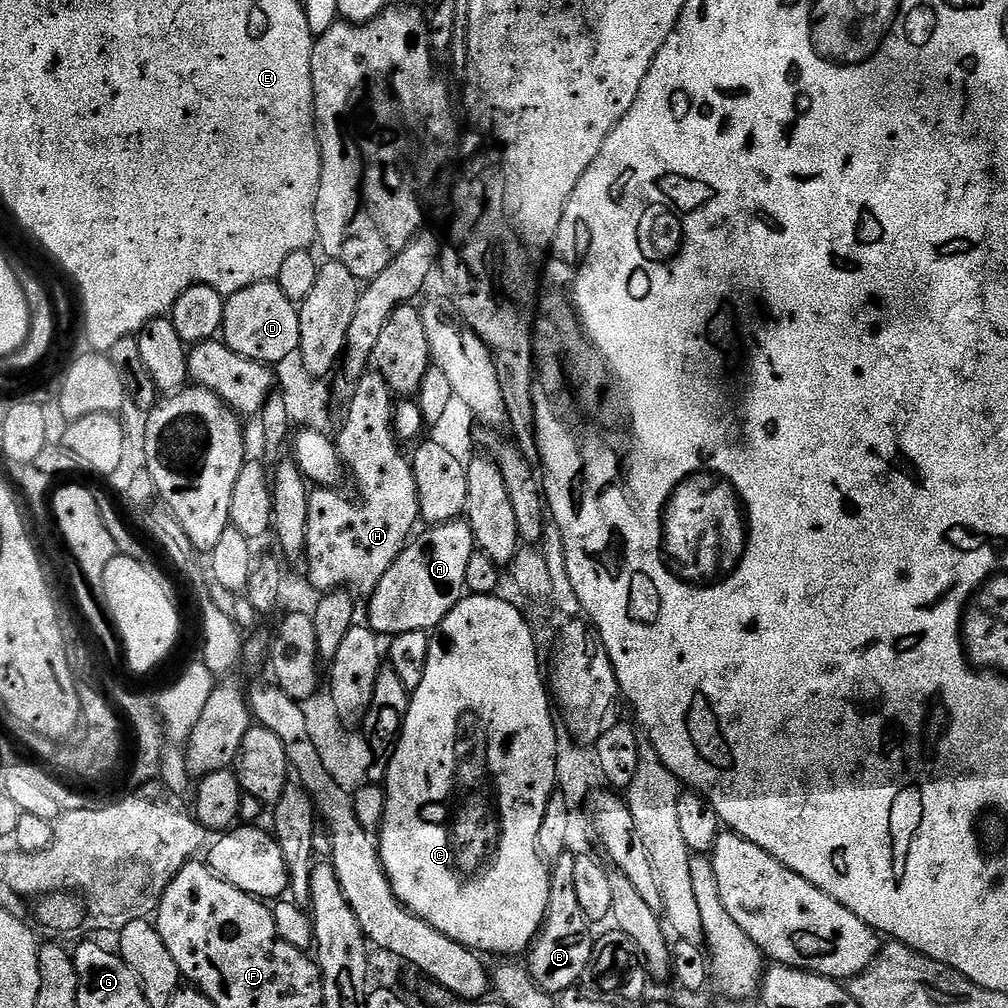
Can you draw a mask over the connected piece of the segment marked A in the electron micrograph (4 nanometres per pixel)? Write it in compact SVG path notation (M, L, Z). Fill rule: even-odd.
M467 519L451 520L445 524L429 527L428 532L421 531L416 539L405 547L402 555L396 559L394 566L386 570L382 582L371 594L368 604L367 627L384 638L391 638L398 634L406 634L406 630L434 630L454 610L454 606L466 595L466 566L470 562L473 552L477 551L476 539L470 530Z

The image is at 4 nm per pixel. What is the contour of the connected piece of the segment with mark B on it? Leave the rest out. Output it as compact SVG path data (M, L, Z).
M566 851L562 858L558 858L551 865L550 902L546 906L544 924L526 953L528 973L541 990L553 994L577 987L581 983L579 980L585 979L589 964L592 963L593 925L586 918L586 914L582 914L582 906L578 903L574 883L575 861L576 856L571 851Z

